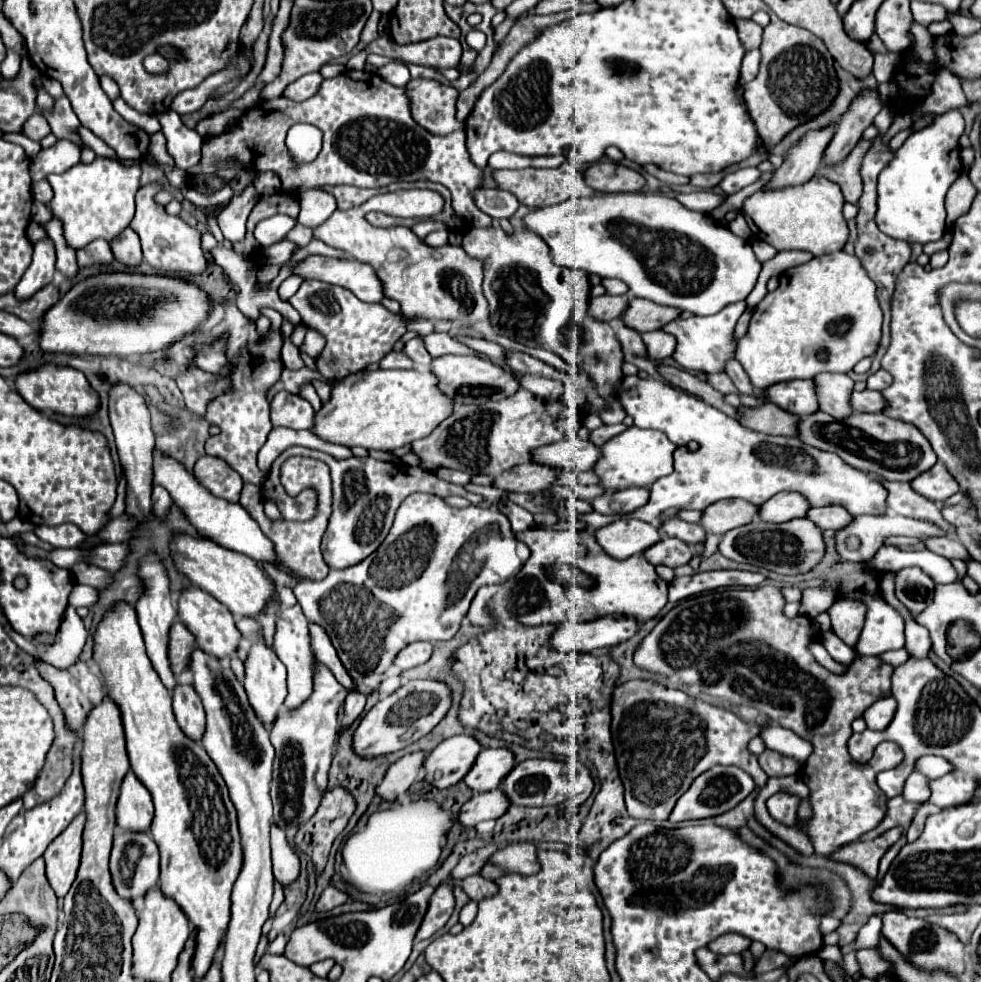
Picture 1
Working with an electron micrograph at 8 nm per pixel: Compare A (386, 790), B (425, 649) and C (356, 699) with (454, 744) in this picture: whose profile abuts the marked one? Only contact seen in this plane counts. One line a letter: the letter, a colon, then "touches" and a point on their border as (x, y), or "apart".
A: touches (423, 763)
B: apart
C: apart

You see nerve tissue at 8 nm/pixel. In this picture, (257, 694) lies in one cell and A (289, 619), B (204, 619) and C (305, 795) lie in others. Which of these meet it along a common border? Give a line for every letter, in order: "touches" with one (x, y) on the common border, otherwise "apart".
A: touches (285, 673)
B: touches (238, 630)
C: touches (276, 717)

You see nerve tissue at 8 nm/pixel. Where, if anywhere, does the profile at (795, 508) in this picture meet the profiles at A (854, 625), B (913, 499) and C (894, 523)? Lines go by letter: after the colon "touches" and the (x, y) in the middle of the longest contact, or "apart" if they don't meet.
A: apart
B: apart
C: apart

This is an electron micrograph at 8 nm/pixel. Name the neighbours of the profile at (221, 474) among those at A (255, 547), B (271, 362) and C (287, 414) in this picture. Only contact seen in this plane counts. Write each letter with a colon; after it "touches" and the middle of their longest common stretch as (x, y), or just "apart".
A: touches (211, 491)
B: touches (228, 464)
C: apart

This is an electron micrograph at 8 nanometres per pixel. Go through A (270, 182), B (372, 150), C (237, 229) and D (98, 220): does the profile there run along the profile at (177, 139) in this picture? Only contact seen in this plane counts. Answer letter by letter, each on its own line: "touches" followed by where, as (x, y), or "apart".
A: apart
B: touches (201, 156)
C: apart
D: apart

